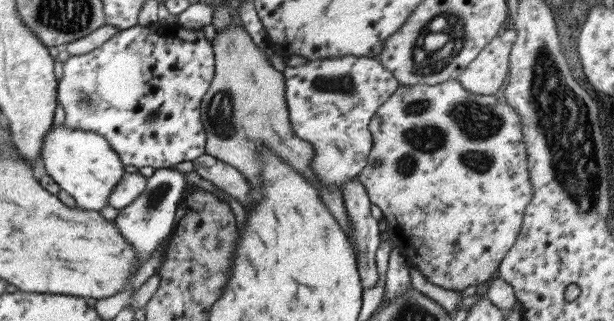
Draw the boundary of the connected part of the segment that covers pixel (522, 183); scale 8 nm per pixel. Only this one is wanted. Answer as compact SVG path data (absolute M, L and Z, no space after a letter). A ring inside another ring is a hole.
M449 79L434 86L416 84L416 86L399 86L385 103L382 103L369 124L372 145L367 156L367 165L355 177L365 189L367 198L382 212L386 224L388 241L406 258L409 267L418 268L430 283L446 290L460 291L468 285L477 285L488 281L496 274L504 254L513 246L516 235L520 233L522 214L531 198L531 185L526 167L526 148L522 139L520 118L507 104L502 105L490 96L476 95L464 90L459 81ZM378 163L378 167L372 165Z

